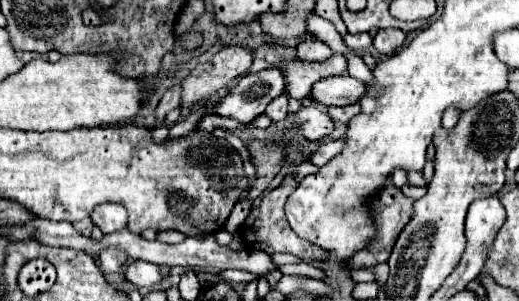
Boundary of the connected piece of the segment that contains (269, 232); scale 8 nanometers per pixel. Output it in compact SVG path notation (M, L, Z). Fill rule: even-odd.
M296 166L290 170L290 174L284 178L284 182L282 182L276 190L264 194L264 198L252 208L250 216L244 220L244 224L238 228L238 232L240 232L240 236L242 236L246 248L264 250L264 252L268 252L268 254L286 252L286 254L294 254L294 256L298 256L298 258L302 258L302 260L306 260L306 262L324 260L324 258L328 258L330 254L328 254L326 250L320 250L318 246L308 244L306 240L302 240L302 238L290 228L290 224L286 222L284 204L286 204L286 198L290 196L290 192L296 188L296 182L292 180L292 172L294 172L294 170L296 170Z

